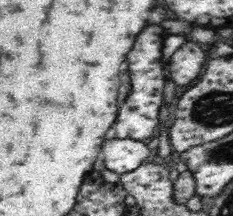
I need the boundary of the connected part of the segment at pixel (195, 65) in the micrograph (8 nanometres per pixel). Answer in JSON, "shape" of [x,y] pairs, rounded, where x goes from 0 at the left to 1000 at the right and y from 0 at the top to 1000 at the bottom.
{"shape":[[[785,204],[725,278],[730,361],[768,398],[820,394],[854,361],[863,306],[880,296],[880,241],[854,204]]]}

